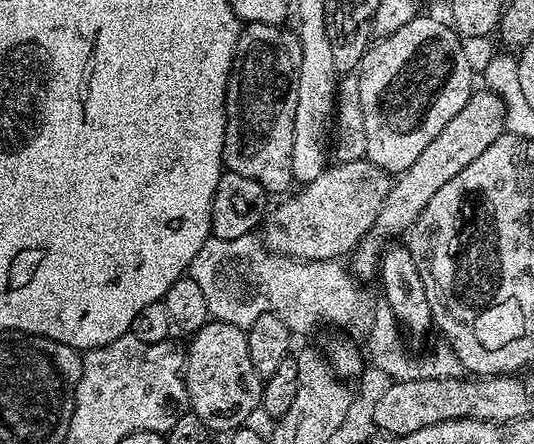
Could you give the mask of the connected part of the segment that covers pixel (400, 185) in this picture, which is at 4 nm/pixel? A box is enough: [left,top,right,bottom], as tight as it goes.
[353,92,506,279]

